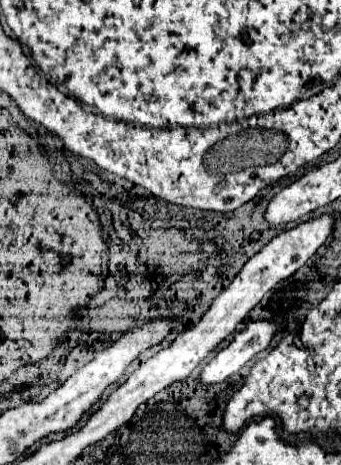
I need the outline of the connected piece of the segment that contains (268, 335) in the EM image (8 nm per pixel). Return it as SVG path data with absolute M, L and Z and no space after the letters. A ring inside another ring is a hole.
M257 320L249 322L235 338L233 342L223 348L201 372L203 384L217 384L225 382L231 374L239 372L255 354L265 350L273 336L277 334L279 326L271 320Z

